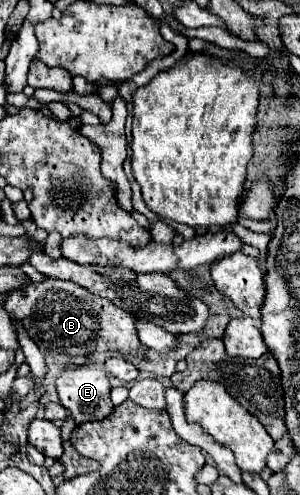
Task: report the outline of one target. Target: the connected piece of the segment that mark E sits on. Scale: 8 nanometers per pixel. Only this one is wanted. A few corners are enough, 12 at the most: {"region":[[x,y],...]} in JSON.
{"region":[[98,365],[56,377],[60,403],[82,425],[112,413],[108,375]]}

